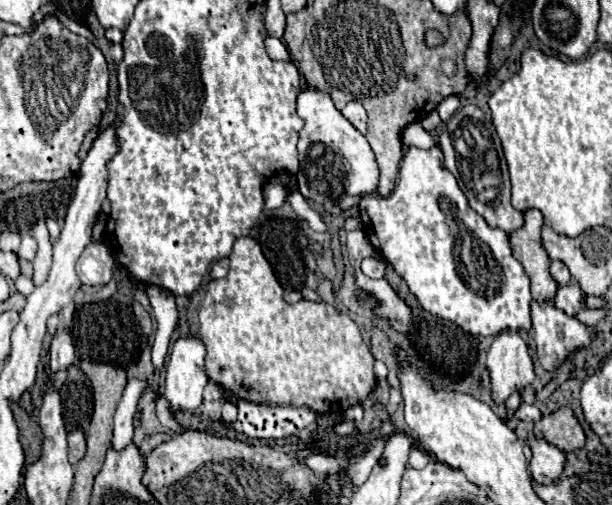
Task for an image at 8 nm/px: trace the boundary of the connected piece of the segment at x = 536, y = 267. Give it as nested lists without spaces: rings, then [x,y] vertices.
[[[538,209],[524,211],[524,227],[510,233],[510,245],[516,259],[526,269],[530,277],[532,297],[536,301],[550,301],[558,291],[558,283],[550,275],[550,259],[548,253],[540,247],[540,227],[544,225],[544,217]]]

